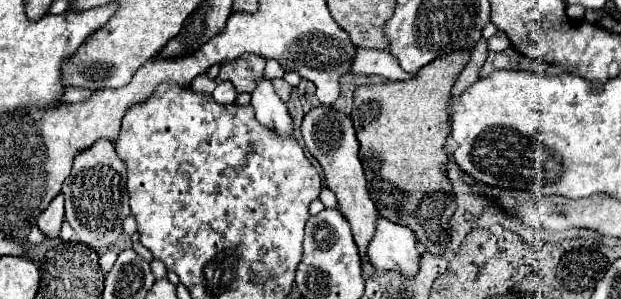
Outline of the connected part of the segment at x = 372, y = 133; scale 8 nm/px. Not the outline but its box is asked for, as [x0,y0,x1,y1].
[352,51,470,255]

